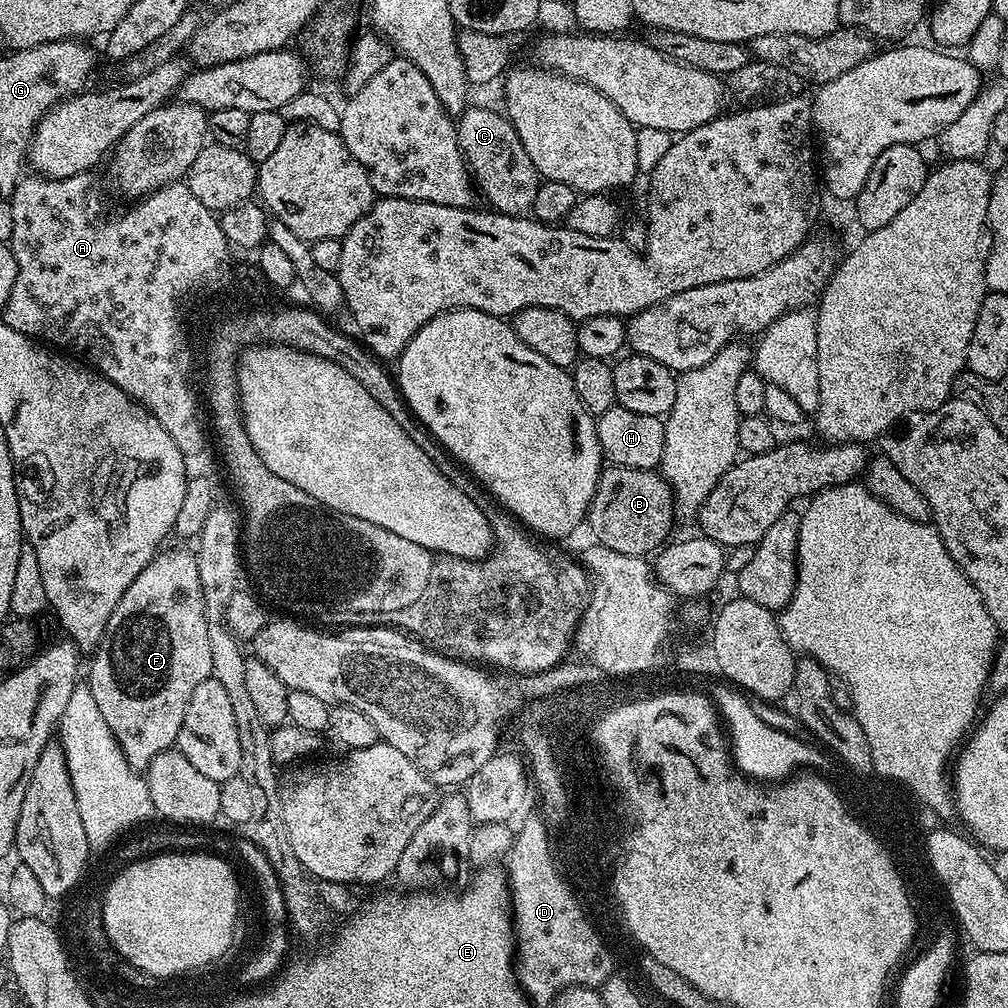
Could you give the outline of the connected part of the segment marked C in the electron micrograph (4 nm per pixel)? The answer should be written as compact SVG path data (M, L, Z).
M469 106L455 121L455 125L464 163L479 195L488 199L487 207L506 216L527 213L534 202L534 194L538 194L542 177L534 162L530 162L530 154L526 154L526 146L522 146L522 138L518 138L507 115L492 108Z

